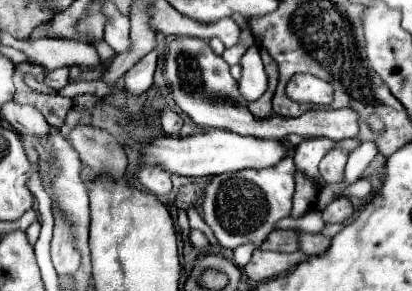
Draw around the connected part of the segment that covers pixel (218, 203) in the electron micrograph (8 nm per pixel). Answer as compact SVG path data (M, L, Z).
M290 151L276 167L260 171L242 169L238 173L222 173L210 179L202 197L202 217L224 249L234 249L246 243L252 243L254 249L260 249L266 237L274 231L274 225L280 219L290 217L294 173L294 153Z

